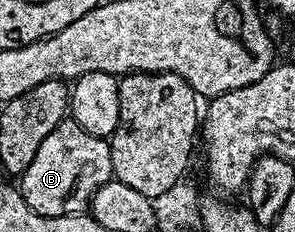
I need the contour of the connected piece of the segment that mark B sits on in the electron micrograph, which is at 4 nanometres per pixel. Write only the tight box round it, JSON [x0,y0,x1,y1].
[17,118,113,216]

